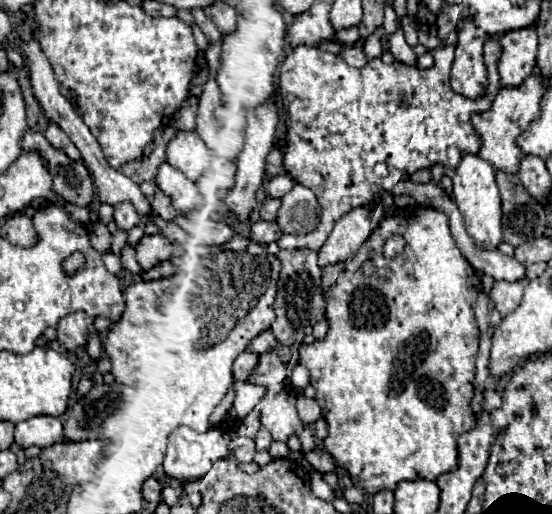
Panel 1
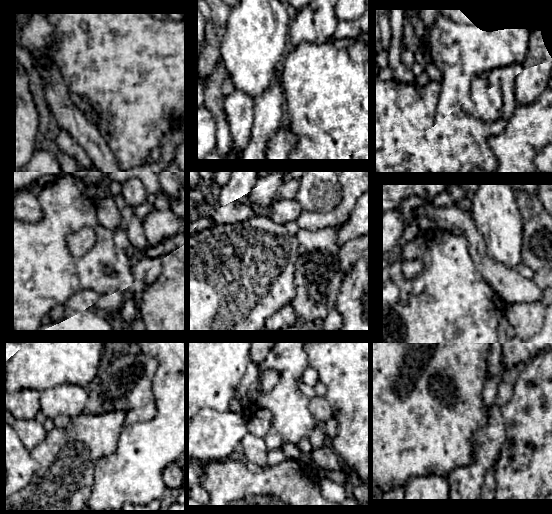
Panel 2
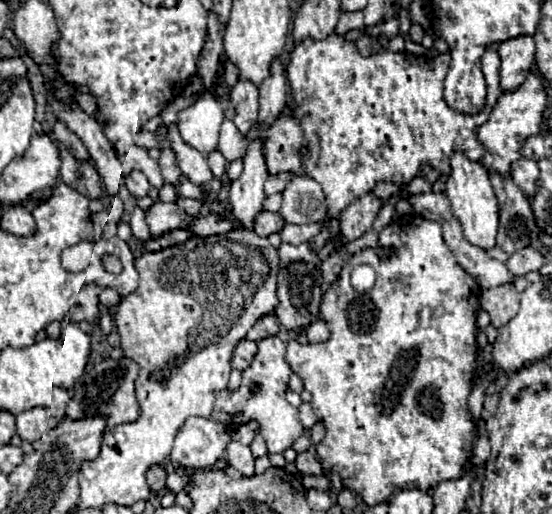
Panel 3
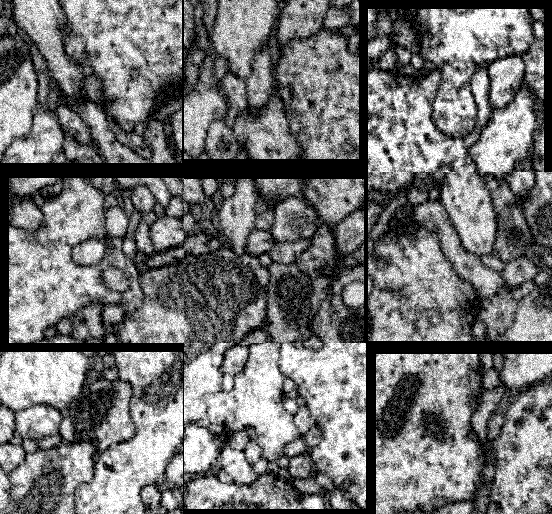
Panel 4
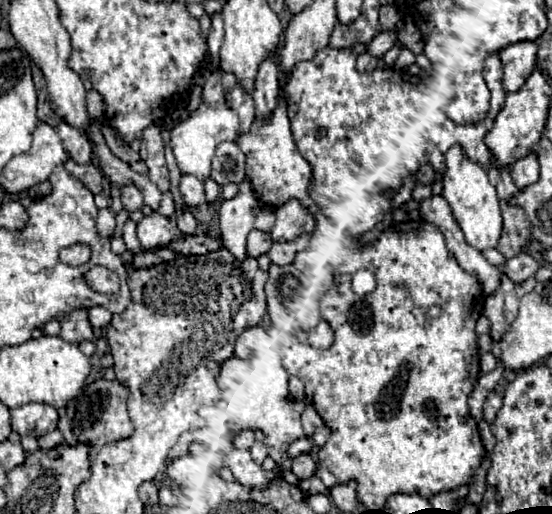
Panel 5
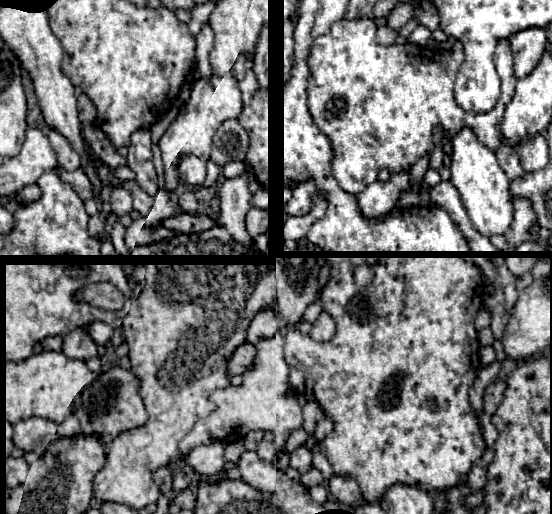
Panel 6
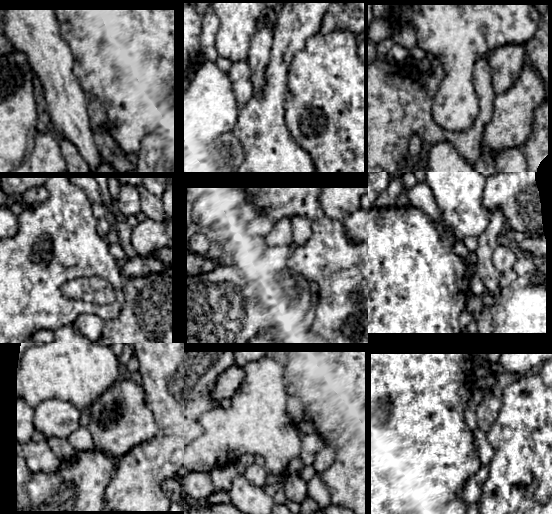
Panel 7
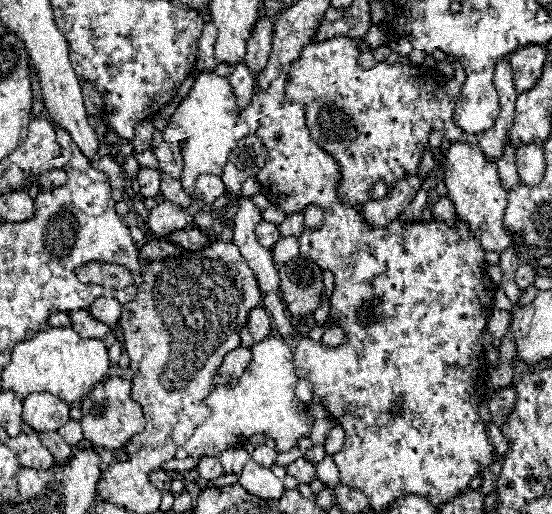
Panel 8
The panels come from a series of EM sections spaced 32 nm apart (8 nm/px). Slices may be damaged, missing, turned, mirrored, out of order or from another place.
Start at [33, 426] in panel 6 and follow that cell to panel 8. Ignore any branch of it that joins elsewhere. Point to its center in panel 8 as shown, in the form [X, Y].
[43, 412]

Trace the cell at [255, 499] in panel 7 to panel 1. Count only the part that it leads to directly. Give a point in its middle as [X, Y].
[244, 449]

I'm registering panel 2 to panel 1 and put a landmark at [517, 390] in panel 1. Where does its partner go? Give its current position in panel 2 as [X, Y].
[527, 384]

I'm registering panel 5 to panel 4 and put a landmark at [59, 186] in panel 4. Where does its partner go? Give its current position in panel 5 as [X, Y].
[47, 186]

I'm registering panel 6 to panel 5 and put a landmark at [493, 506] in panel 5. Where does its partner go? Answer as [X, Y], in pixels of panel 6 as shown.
[493, 498]

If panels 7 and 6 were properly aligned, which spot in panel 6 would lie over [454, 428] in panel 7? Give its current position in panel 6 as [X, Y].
[460, 410]

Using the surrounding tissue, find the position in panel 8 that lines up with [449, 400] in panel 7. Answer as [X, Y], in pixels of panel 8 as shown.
[462, 393]

